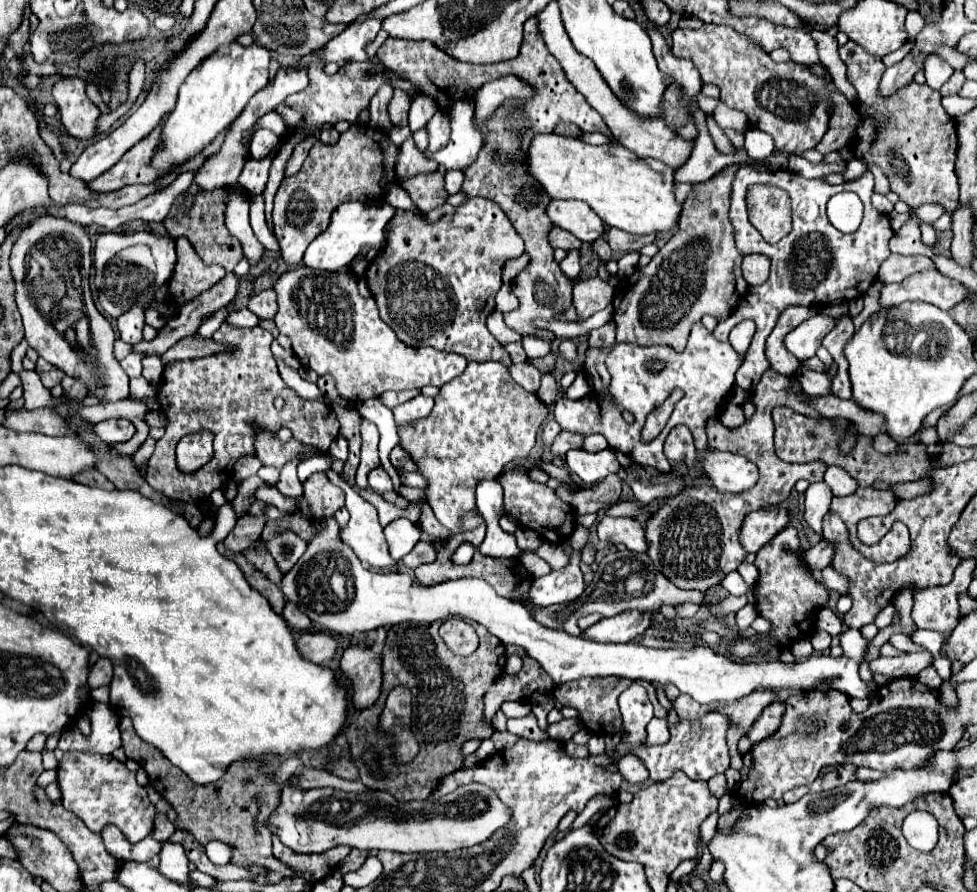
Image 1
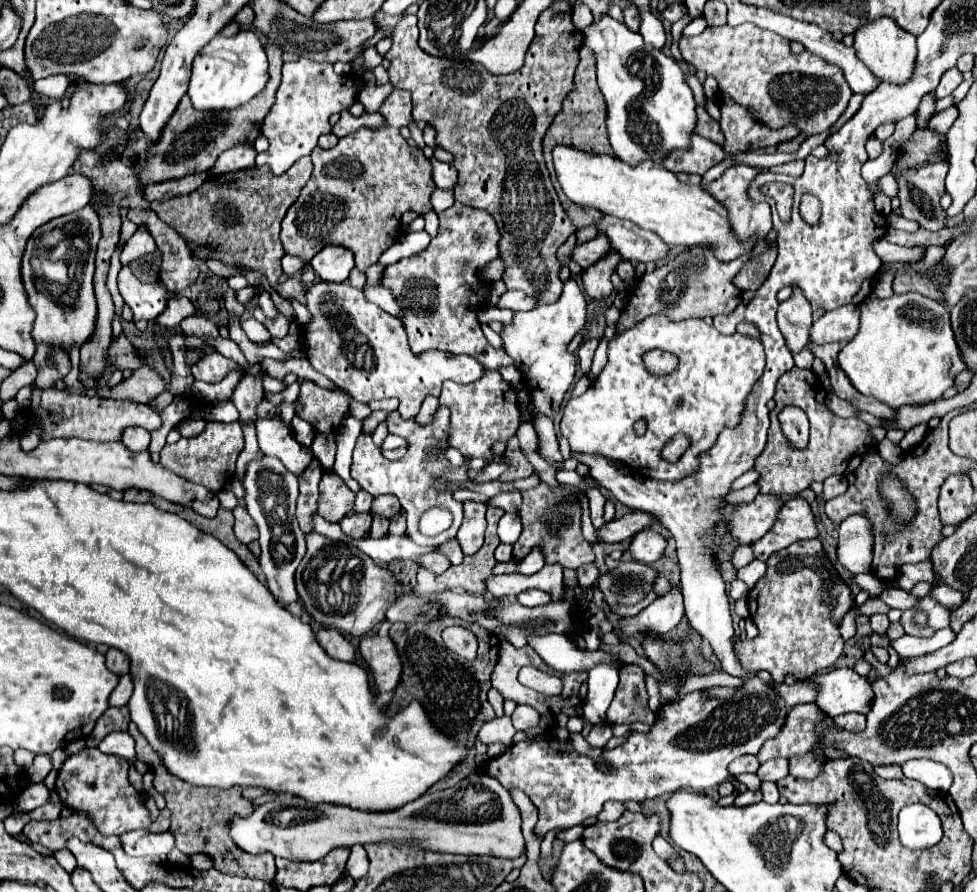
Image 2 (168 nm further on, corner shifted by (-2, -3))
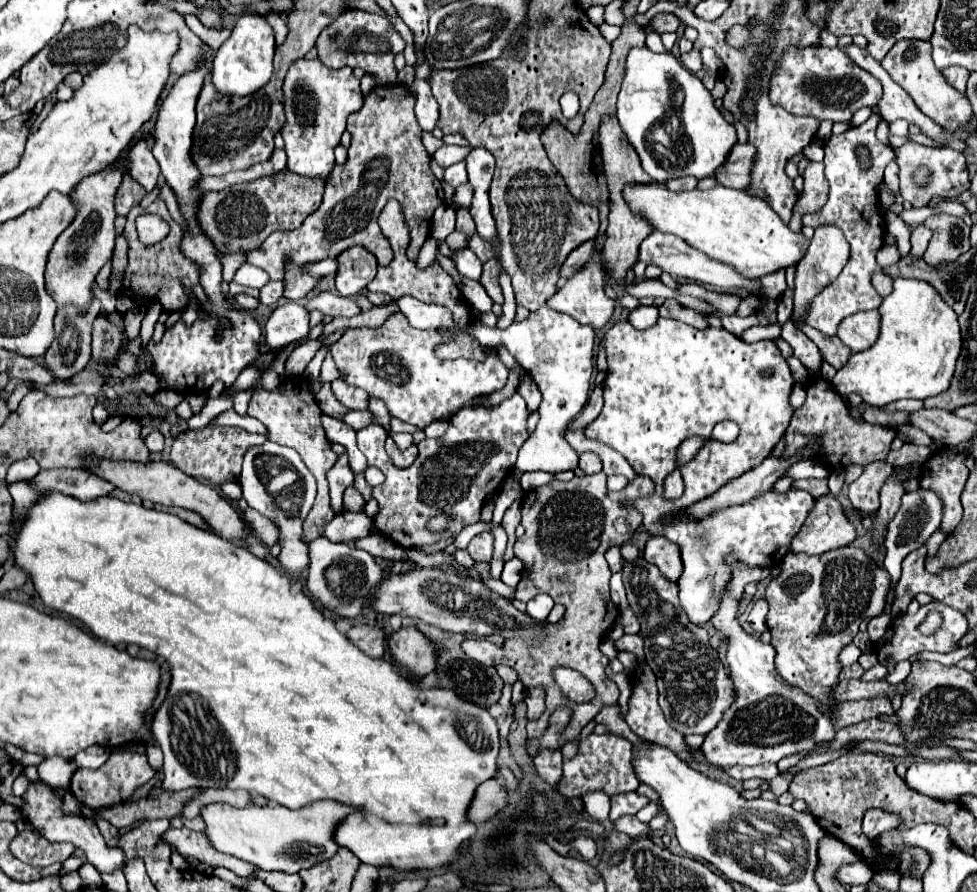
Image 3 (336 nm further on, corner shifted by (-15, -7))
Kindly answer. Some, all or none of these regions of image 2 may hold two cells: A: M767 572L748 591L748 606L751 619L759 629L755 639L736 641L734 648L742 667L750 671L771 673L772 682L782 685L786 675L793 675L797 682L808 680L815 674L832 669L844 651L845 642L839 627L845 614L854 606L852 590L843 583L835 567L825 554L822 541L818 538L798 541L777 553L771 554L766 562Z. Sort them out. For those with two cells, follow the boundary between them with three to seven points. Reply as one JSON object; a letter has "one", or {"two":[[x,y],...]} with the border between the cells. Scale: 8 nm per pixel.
{"A":"one"}

